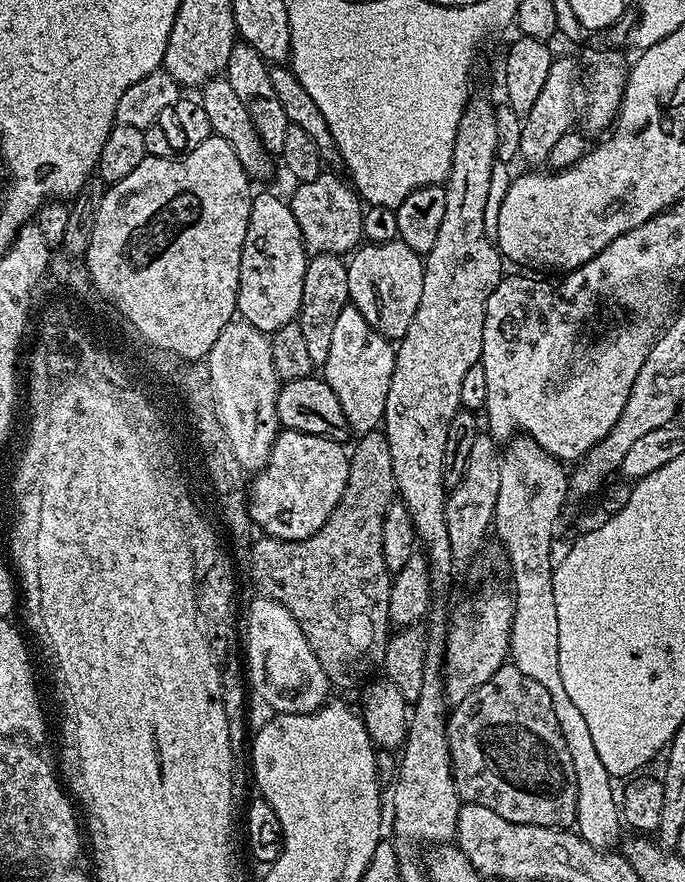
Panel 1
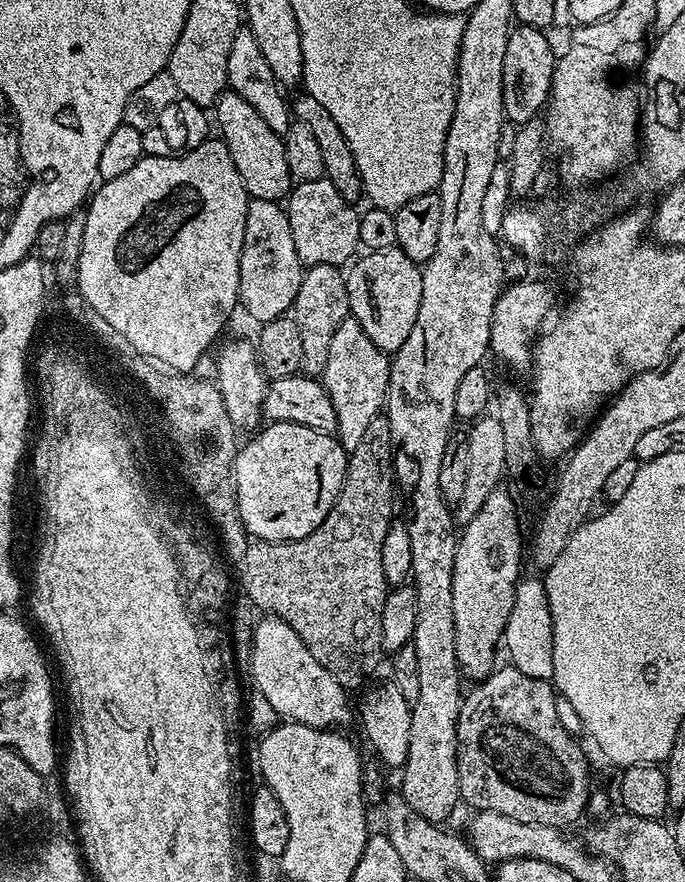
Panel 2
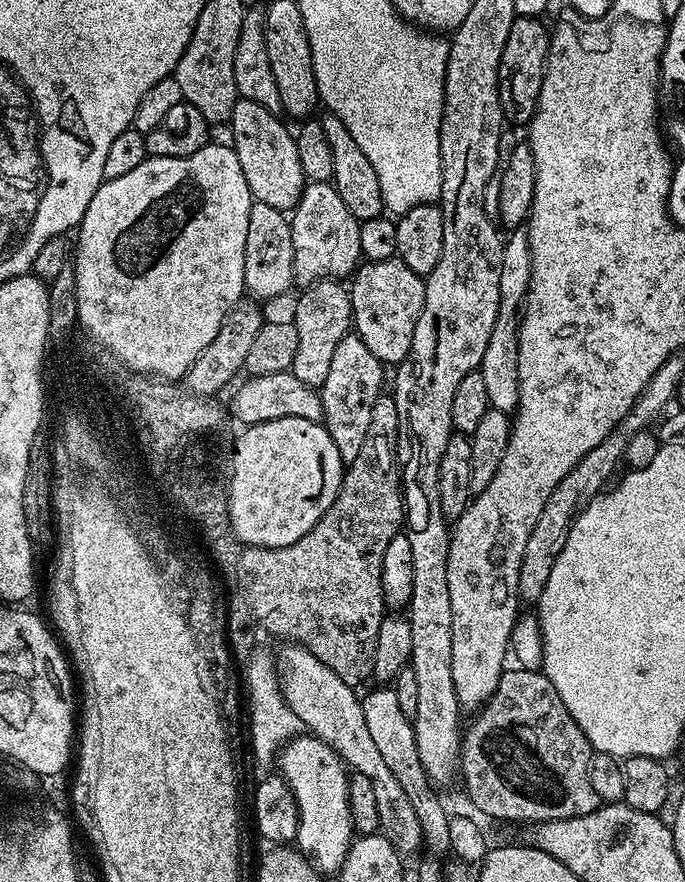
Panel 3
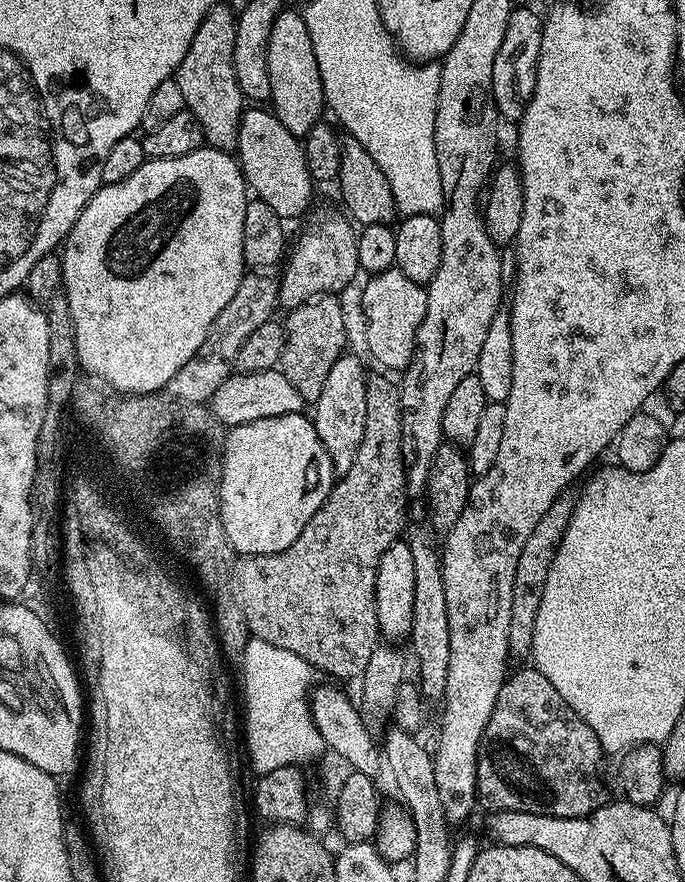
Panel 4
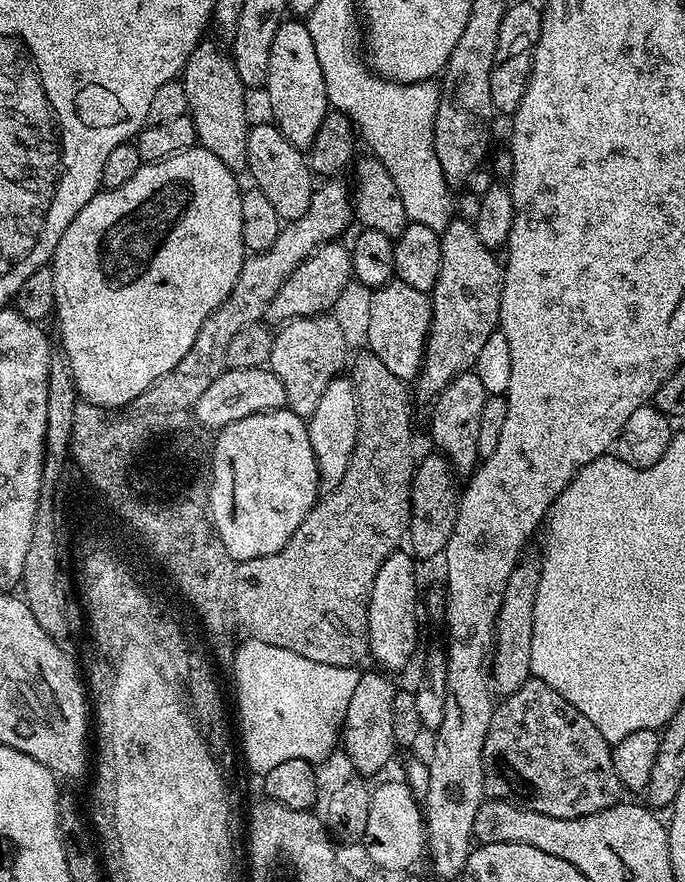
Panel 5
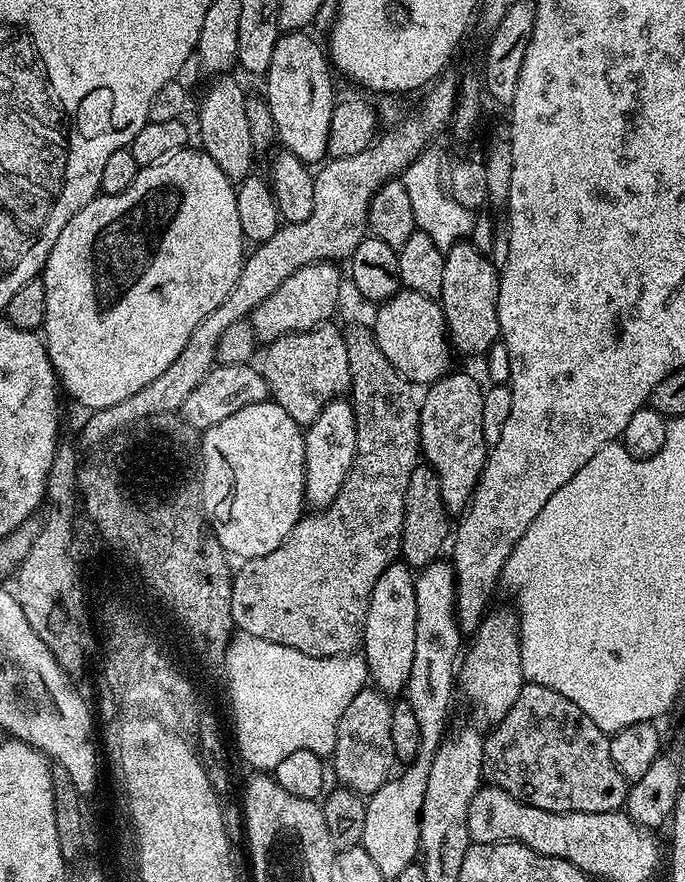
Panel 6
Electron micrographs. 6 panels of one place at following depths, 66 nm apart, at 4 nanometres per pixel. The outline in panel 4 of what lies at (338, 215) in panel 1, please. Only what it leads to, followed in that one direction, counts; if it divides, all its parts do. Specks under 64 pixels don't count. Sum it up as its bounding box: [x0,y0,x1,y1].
[278,215,361,310]

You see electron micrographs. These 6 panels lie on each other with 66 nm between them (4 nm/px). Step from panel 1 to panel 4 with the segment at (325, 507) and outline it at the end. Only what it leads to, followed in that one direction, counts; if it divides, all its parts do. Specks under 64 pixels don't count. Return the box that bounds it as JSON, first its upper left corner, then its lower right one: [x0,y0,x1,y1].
[220,412,337,556]

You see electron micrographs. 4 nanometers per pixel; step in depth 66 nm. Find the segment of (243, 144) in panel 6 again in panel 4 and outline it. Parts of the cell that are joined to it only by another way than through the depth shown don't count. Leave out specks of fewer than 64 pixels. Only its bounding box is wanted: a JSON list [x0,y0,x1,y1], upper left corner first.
[175,2,246,149]

